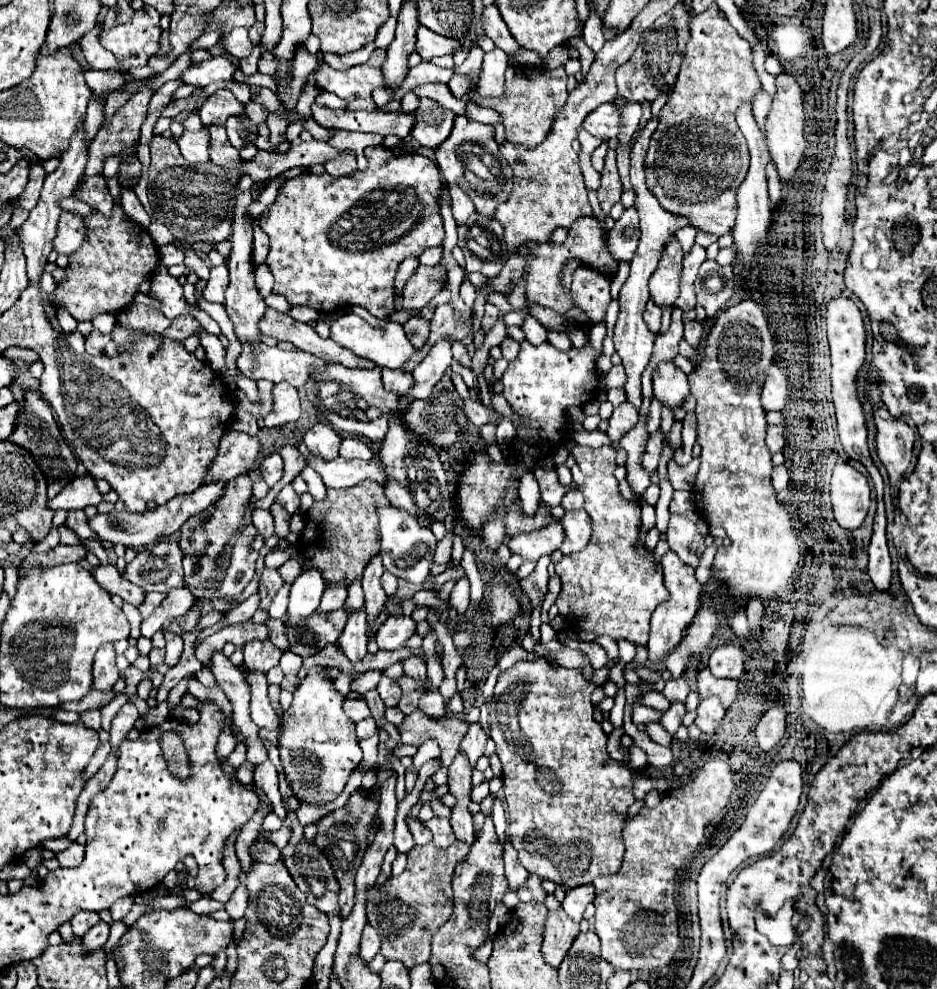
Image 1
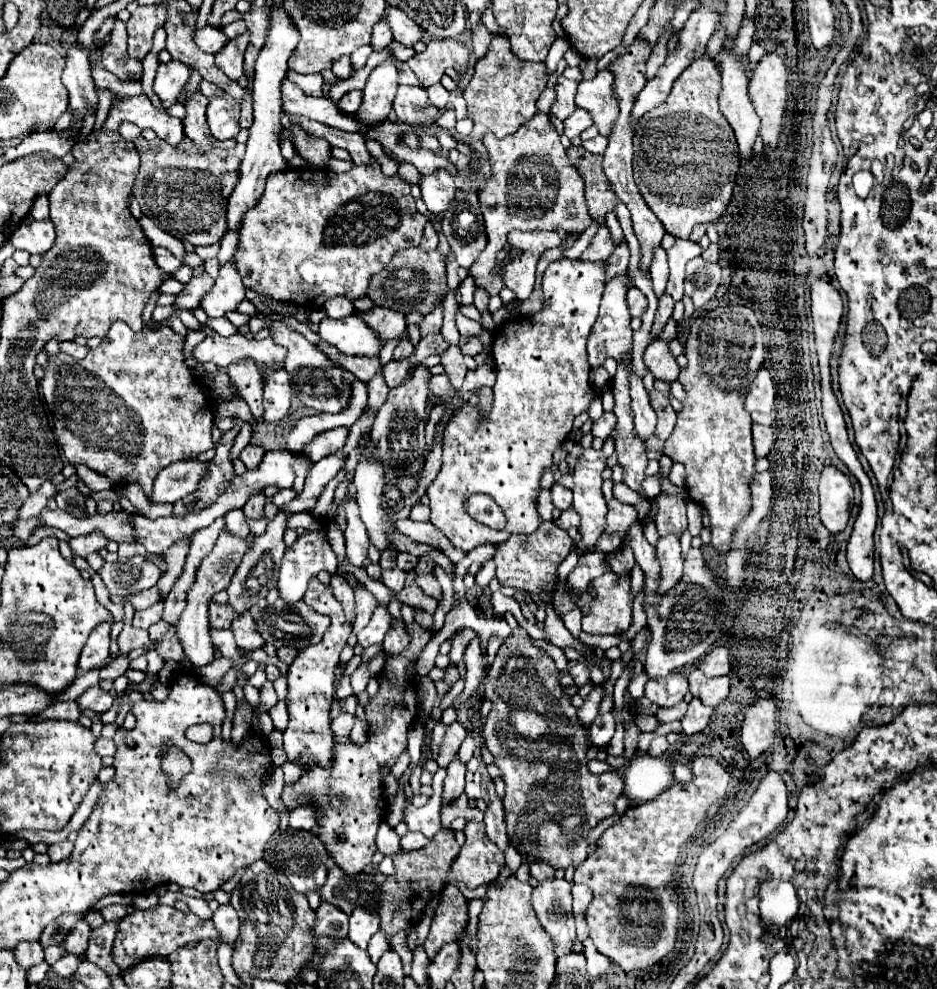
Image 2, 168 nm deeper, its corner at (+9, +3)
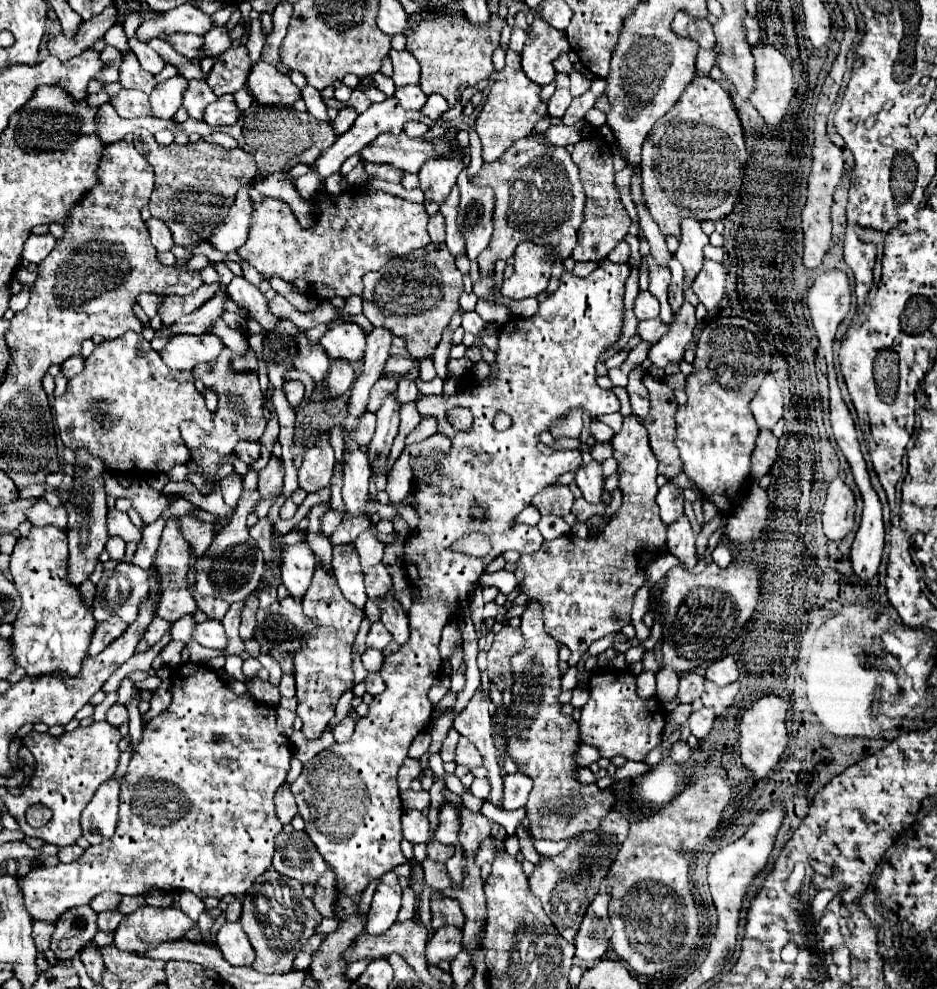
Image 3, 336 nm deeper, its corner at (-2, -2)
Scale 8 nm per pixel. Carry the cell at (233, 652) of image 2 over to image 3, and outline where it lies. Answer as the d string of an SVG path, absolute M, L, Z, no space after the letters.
M206 620L198 624L198 630L194 630L194 640L206 648L226 648L228 644L224 626L214 620Z

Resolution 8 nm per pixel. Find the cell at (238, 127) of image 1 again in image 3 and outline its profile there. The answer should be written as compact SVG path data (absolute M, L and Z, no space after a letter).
M222 94L222 96L218 96L216 102L212 102L206 108L204 122L214 126L214 128L222 128L222 126L236 124L240 116L242 116L242 110L238 108L234 94Z

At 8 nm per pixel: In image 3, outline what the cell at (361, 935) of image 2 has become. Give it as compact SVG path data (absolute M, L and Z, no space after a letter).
M386 872L380 878L380 884L376 888L368 918L366 918L366 934L370 936L380 936L384 934L398 916L400 910L400 894L402 888L398 884L398 878L392 872Z

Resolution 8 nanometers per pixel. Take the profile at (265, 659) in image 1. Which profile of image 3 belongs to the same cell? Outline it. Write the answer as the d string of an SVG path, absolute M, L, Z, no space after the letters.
M246 602L246 610L242 610L242 624L240 624L242 642L248 642L248 640L254 638L256 610L258 610L258 602Z

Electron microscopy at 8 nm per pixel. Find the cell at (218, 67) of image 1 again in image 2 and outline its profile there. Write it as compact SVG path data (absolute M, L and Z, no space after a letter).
M169 61L165 65L159 65L157 77L153 83L153 93L159 97L161 105L169 109L171 105L177 103L181 89L185 87L191 71L185 63L179 61Z

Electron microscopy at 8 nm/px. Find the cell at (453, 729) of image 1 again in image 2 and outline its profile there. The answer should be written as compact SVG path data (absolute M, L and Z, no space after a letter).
M455 721L455 723L451 723L447 727L447 735L445 735L443 745L441 745L441 755L437 759L439 767L447 767L451 763L451 757L455 757L455 753L459 751L465 737L467 737L467 731L465 731L465 727L461 723Z

